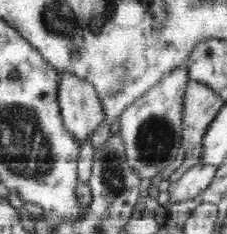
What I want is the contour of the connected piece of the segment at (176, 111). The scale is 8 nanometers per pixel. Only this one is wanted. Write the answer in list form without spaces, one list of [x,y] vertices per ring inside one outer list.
[[[179,65],[165,73],[149,90],[136,98],[119,116],[120,137],[123,138],[127,164],[140,178],[171,176],[181,164],[173,164],[181,146],[183,98],[189,82],[187,67]]]

